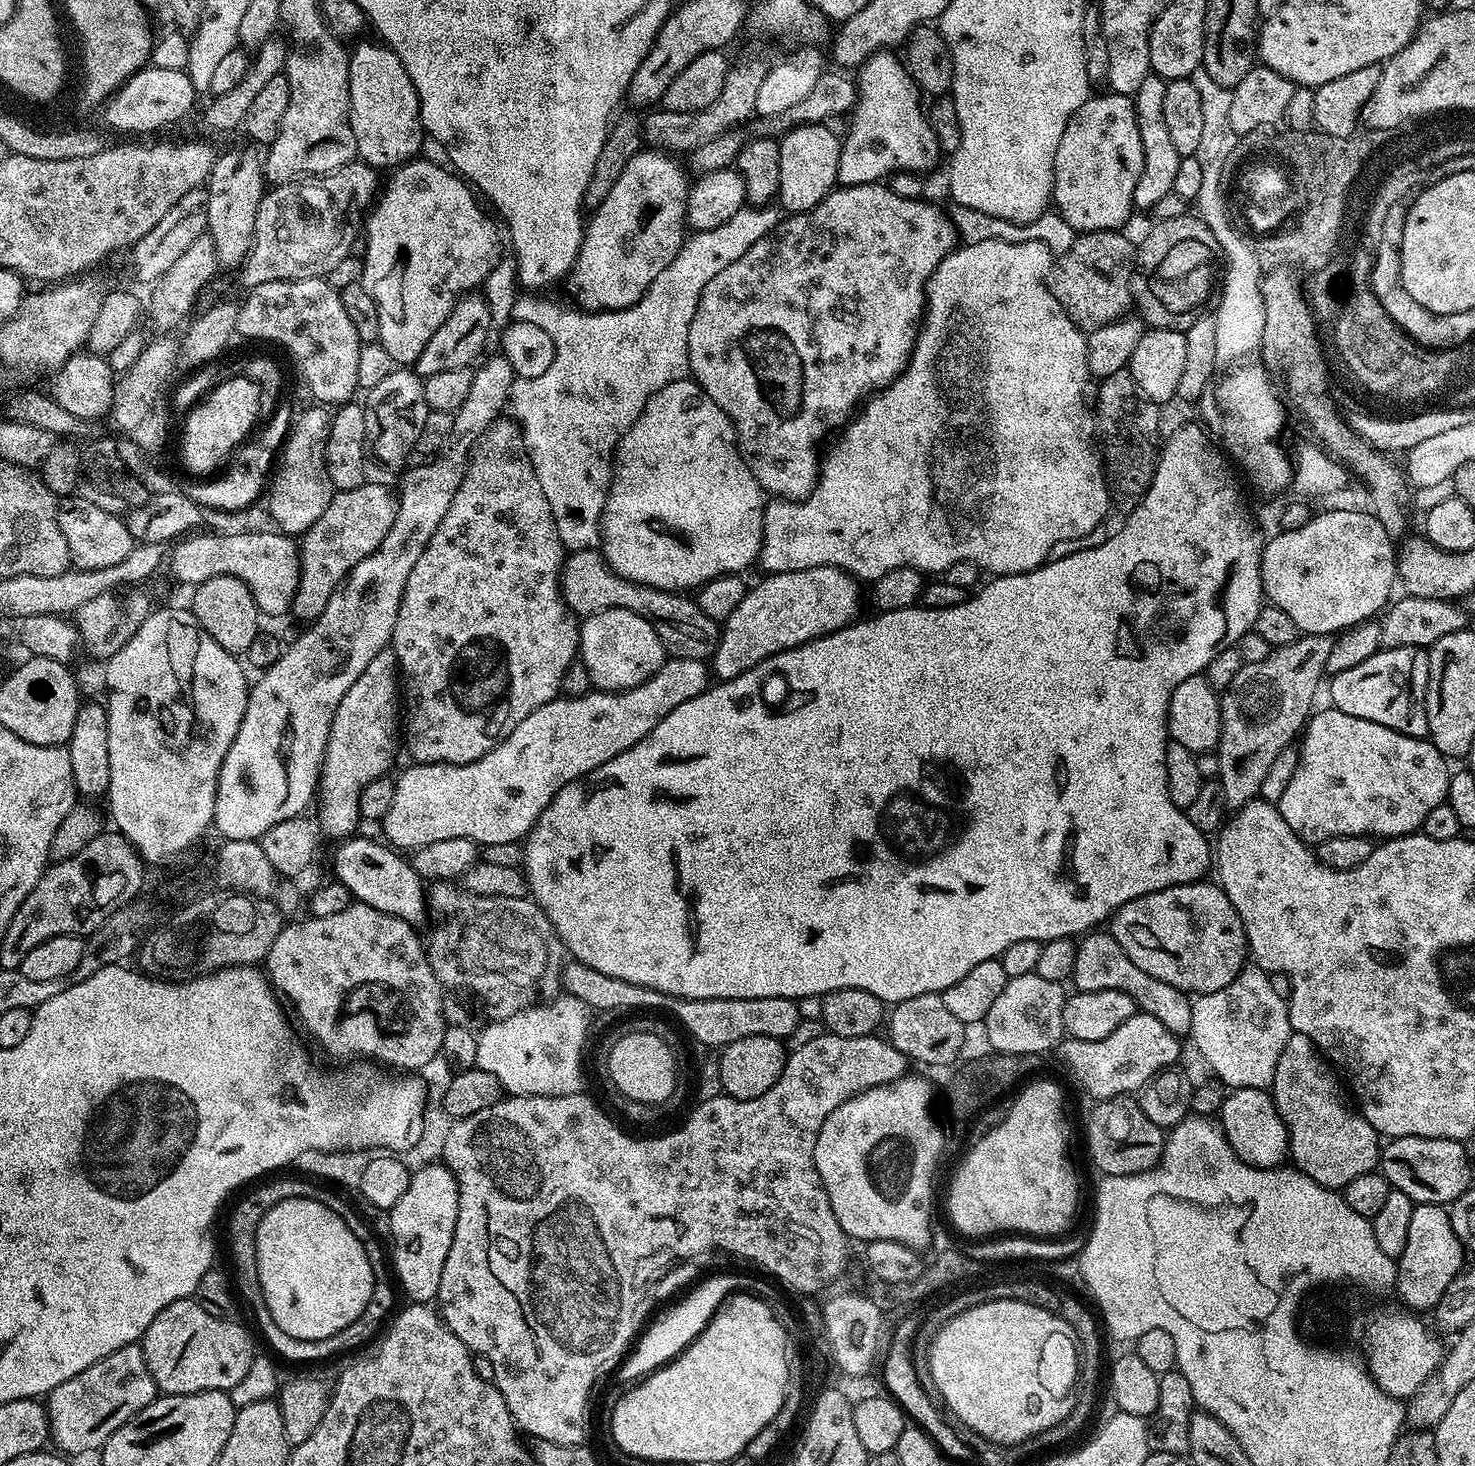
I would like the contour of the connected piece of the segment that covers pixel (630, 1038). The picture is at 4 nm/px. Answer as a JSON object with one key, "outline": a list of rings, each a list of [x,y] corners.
{"outline":[[[631,1033],[619,1039],[606,1061],[608,1076],[619,1095],[625,1100],[664,1106],[676,1092],[676,1056],[672,1048],[671,1043],[650,1033]]]}

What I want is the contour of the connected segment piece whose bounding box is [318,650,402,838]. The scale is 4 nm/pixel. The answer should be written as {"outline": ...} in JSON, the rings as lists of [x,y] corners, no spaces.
{"outline":[[[385,650],[370,658],[370,666],[366,666],[366,670],[358,674],[358,682],[346,690],[346,698],[338,702],[338,710],[332,719],[318,785],[318,828],[323,835],[325,832],[328,836],[348,838],[357,831],[356,824],[361,823],[360,789],[385,775],[396,756],[396,730],[398,734],[401,708],[396,655]]]}

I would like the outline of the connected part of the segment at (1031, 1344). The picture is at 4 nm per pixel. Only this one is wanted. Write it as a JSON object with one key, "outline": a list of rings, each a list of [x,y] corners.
{"outline":[[[992,1300],[986,1301],[985,1304],[982,1305],[974,1305],[973,1308],[965,1310],[964,1313],[950,1318],[937,1330],[928,1346],[927,1364],[930,1374],[933,1375],[935,1385],[938,1386],[938,1390],[941,1391],[943,1407],[947,1409],[951,1415],[962,1418],[981,1441],[993,1446],[1020,1444],[1023,1440],[1030,1438],[1032,1435],[1042,1433],[1042,1430],[1048,1430],[1056,1423],[1062,1422],[1062,1420],[1070,1414],[1071,1408],[1075,1405],[1077,1382],[1076,1342],[1070,1335],[1070,1329],[1064,1317],[1050,1308],[1039,1308],[1033,1304],[1018,1302],[1017,1300]]]}

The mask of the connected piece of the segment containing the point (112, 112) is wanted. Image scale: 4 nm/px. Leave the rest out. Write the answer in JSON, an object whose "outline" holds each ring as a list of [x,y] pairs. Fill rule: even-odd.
{"outline":[[[145,66],[133,74],[107,104],[103,105],[104,120],[116,132],[156,132],[163,124],[180,120],[198,99],[196,87],[185,70],[162,70]]]}

